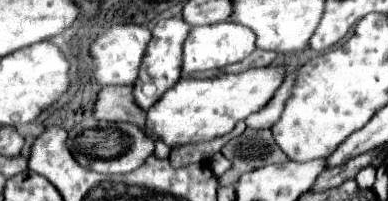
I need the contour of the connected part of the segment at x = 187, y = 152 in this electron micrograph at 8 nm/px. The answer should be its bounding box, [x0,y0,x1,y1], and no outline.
[169,123,245,165]

